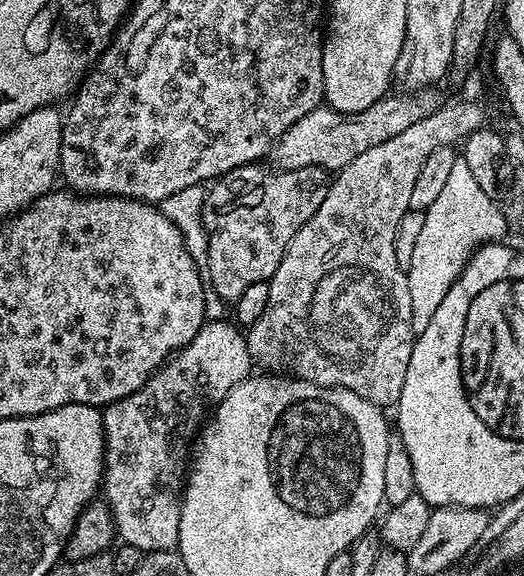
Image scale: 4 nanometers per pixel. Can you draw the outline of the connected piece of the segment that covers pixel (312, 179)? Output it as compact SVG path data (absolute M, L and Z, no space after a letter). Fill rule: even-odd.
M247 163L245 167L236 167L233 171L226 172L207 188L204 197L202 221L204 232L208 235L206 279L210 284L211 294L217 295L228 305L235 304L236 299L242 297L246 289L250 289L250 285L267 283L271 279L290 241L294 241L294 233L298 233L298 229L302 229L302 225L306 225L306 221L310 221L310 217L318 213L318 205L326 201L330 175L323 167L281 171L271 166L260 166L264 165Z

